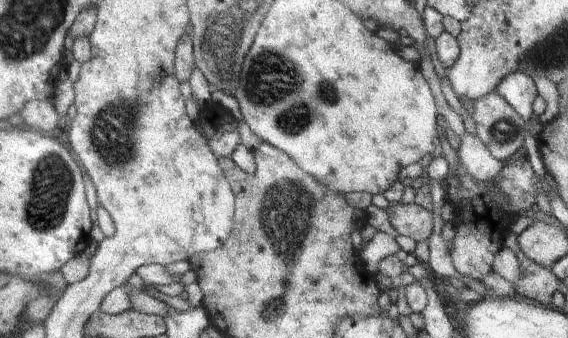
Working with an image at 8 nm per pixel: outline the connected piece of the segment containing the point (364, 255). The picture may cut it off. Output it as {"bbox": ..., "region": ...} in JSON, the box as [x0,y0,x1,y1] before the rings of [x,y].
{"bbox":[359,230,401,276],"region":[[[377,230],[359,253],[359,256],[363,260],[367,273],[375,276],[378,273],[377,271],[379,271],[379,261],[389,257],[389,255],[397,255],[399,251],[401,249],[395,238],[383,231]]]}

